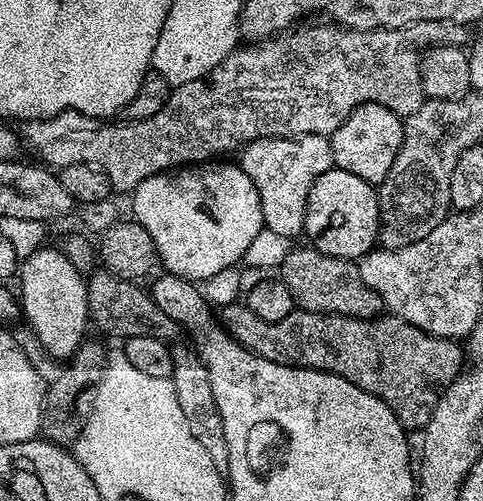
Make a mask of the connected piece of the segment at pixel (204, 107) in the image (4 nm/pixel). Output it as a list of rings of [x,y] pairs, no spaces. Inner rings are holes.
[[[423,21],[422,23],[412,23],[409,27],[392,27],[391,29],[380,27],[378,31],[353,31],[349,27],[340,25],[329,26],[333,27],[309,27],[306,31],[299,32],[298,35],[289,33],[284,37],[274,37],[260,43],[238,46],[236,51],[232,51],[219,65],[215,65],[215,69],[211,69],[211,73],[205,76],[204,79],[187,81],[181,87],[173,87],[170,90],[167,105],[163,105],[163,109],[159,109],[159,113],[155,113],[155,117],[147,117],[138,123],[128,121],[113,123],[117,121],[94,119],[92,115],[81,115],[78,111],[64,111],[62,115],[57,115],[54,119],[30,119],[24,124],[24,146],[26,143],[38,155],[36,158],[42,164],[48,165],[53,169],[60,169],[67,165],[83,165],[84,163],[95,165],[107,173],[114,192],[120,193],[120,191],[125,191],[125,193],[132,193],[140,183],[147,181],[147,177],[155,177],[161,174],[162,171],[181,169],[186,165],[204,164],[214,157],[224,156],[221,155],[224,151],[234,150],[233,152],[236,152],[238,149],[244,147],[246,143],[250,143],[256,139],[296,139],[298,135],[324,135],[328,137],[332,135],[335,129],[339,129],[339,125],[343,125],[343,121],[347,121],[347,117],[356,107],[362,107],[365,103],[383,105],[387,109],[391,109],[391,113],[408,117],[411,113],[415,113],[415,109],[423,106],[426,101],[423,81],[421,80],[422,53],[434,47],[434,40],[448,40],[452,45],[464,44],[463,41],[466,31],[466,28],[462,24],[452,23],[451,21]]]

